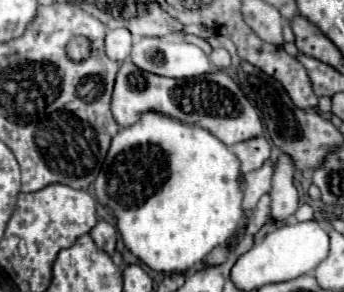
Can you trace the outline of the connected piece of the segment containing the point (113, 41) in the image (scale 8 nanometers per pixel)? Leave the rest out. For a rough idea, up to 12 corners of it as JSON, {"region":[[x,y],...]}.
{"region":[[127,29],[107,31],[105,53],[113,61],[125,61],[131,53]]}

